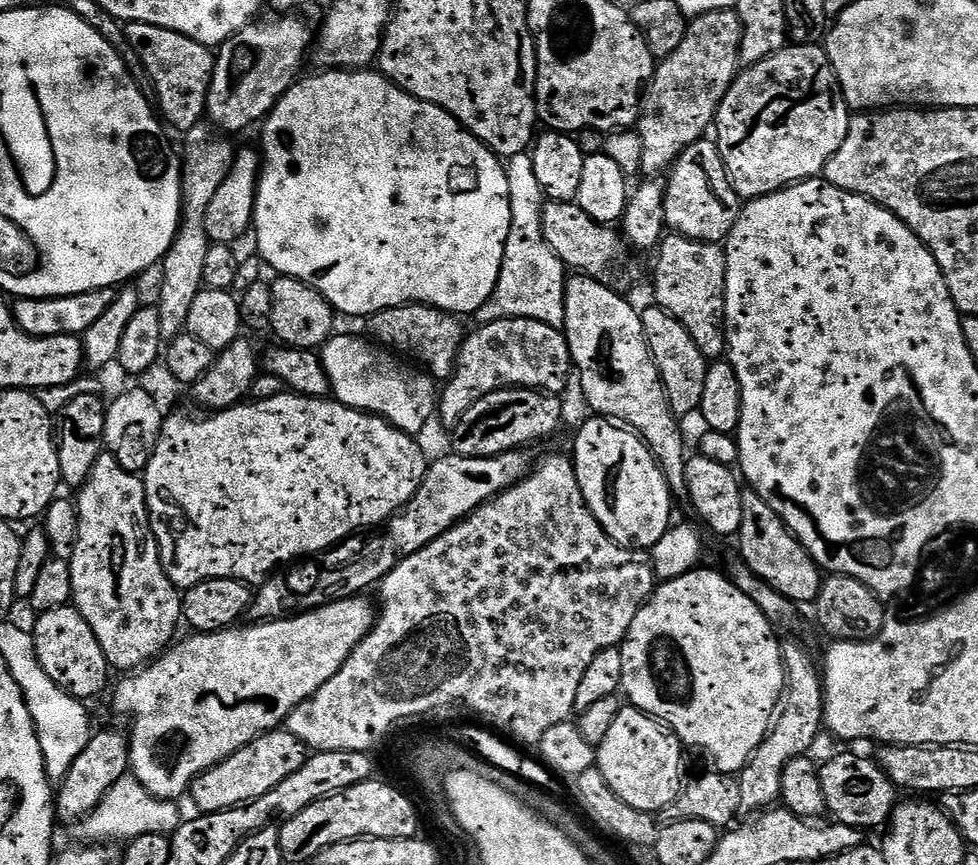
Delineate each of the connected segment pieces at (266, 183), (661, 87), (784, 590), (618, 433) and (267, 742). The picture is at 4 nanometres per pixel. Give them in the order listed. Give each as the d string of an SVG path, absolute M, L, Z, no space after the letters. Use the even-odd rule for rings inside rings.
M320 70L317 73L317 76L305 75L297 79L262 124L264 133L260 140L264 148L254 213L254 233L260 247L260 260L269 269L272 267L276 274L293 276L318 290L341 317L371 318L387 308L400 308L403 304L428 304L431 308L451 312L457 318L471 317L492 297L494 286L498 286L502 254L506 254L506 238L510 238L510 182L506 182L501 157L466 131L446 110L414 98L379 71Z
M730 8L714 10L710 14L695 17L689 23L686 38L678 45L674 54L663 57L655 65L651 80L648 81L643 93L638 121L638 134L642 138L642 166L640 176L644 178L660 178L675 164L685 150L694 142L705 139L704 132L713 127L720 109L722 98L730 90L741 71L740 43L742 42L742 22L739 14Z
M745 490L742 494L739 540L739 559L743 560L746 566L750 566L752 573L798 606L815 605L820 587L825 582L820 565L816 564L811 554L800 545L798 538L785 526L782 518L778 518L778 514L774 514L774 510L770 510L770 506L766 506L766 502L762 502L762 498L758 498L758 494L751 490Z
M608 418L591 419L581 426L580 433L576 436L576 449L570 452L570 459L576 466L582 498L586 498L586 506L592 511L597 522L604 527L611 540L624 548L650 550L673 523L672 491L668 489L668 483L656 459L635 432Z
M273 730L263 736L254 738L242 750L230 754L220 764L197 776L190 785L190 797L197 804L201 813L221 812L227 808L237 808L240 804L250 802L254 798L262 798L274 786L286 782L294 770L298 770L308 761L309 749L303 742L294 738L287 730Z

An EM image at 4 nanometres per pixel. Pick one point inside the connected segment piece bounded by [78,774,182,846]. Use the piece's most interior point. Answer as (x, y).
(128, 811)

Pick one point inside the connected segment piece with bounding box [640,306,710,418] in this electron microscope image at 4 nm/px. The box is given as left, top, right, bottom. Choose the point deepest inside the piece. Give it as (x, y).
(683, 368)

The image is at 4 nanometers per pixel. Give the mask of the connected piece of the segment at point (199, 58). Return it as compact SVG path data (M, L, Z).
M125 23L123 29L131 54L140 59L140 64L144 67L153 90L156 91L155 103L163 123L169 129L177 128L177 133L180 134L201 123L206 116L208 91L216 65L213 49L194 42L194 38L186 38L162 26Z

